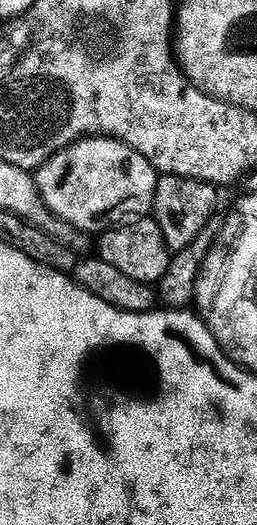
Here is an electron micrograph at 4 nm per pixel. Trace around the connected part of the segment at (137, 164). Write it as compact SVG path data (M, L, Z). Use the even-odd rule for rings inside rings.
M111 137L72 143L35 172L36 187L48 210L71 228L103 233L125 221L144 217L156 205L156 168L130 145Z

